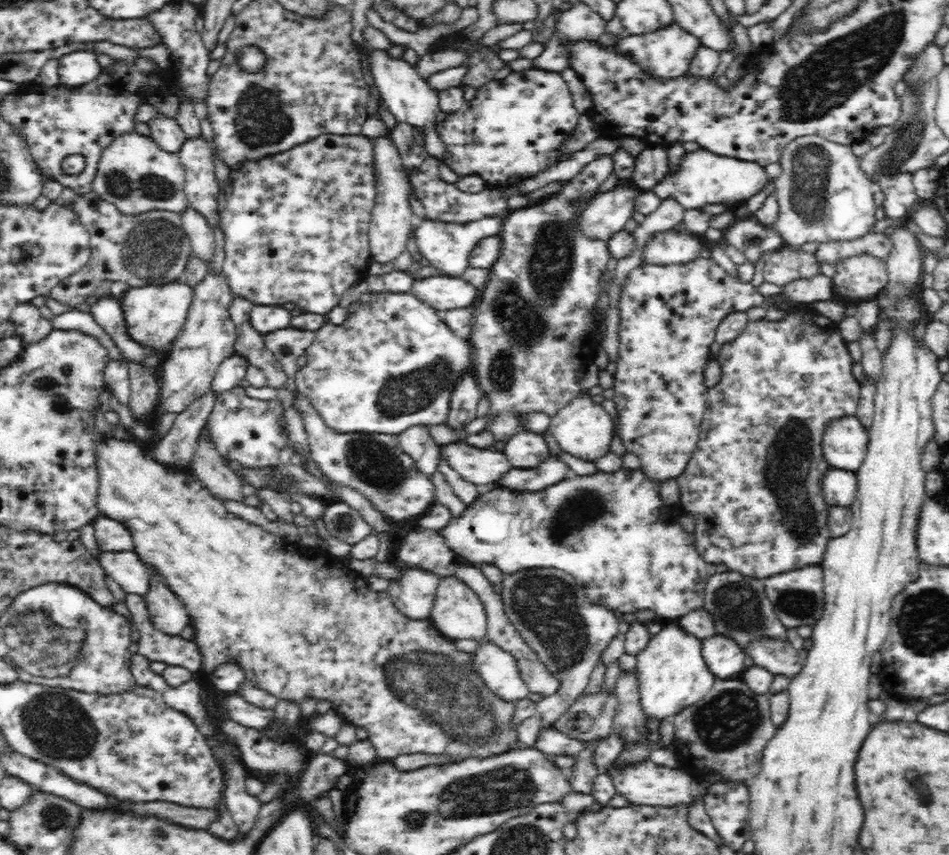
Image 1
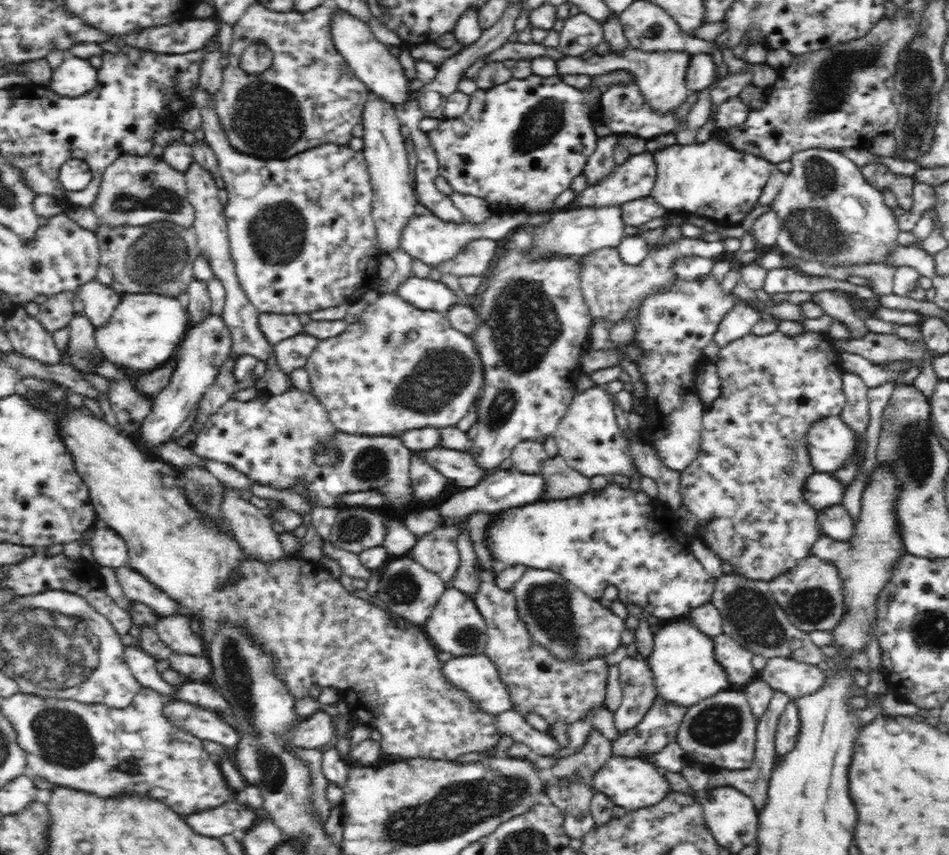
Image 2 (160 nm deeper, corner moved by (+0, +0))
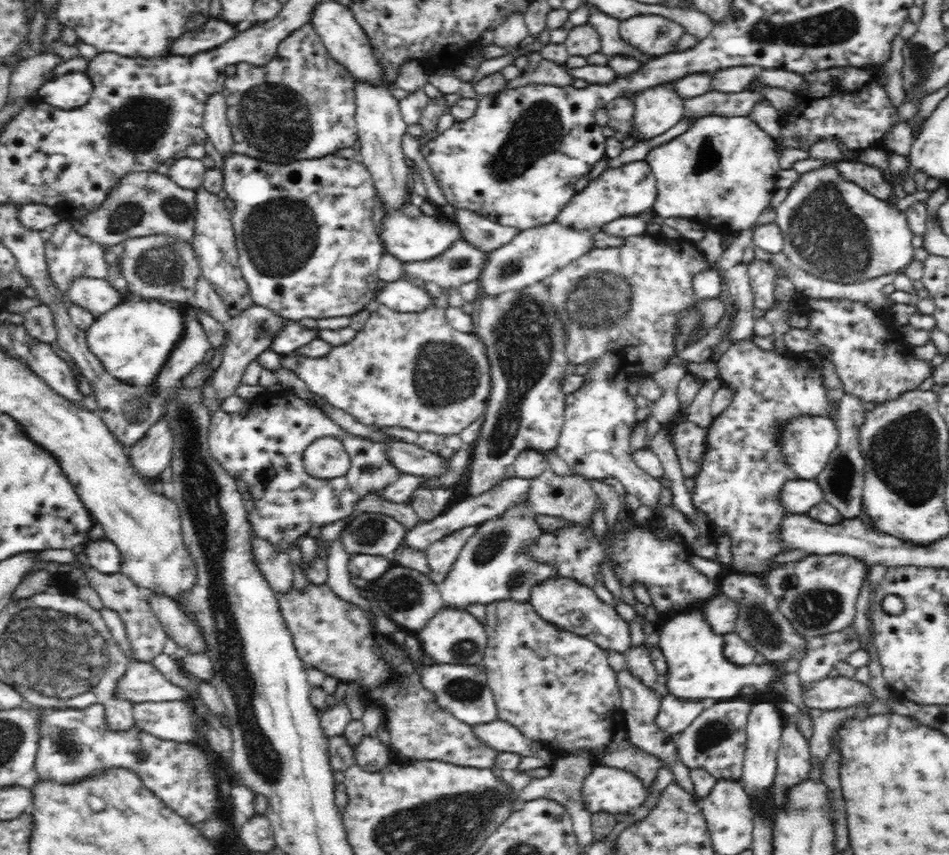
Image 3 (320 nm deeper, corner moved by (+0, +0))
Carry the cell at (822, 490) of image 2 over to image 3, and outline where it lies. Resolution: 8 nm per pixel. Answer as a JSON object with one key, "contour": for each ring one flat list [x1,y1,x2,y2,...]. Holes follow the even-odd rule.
{"contour":[[795,479,782,488,781,505,786,514,806,514,817,503,823,501,823,493,815,480]]}

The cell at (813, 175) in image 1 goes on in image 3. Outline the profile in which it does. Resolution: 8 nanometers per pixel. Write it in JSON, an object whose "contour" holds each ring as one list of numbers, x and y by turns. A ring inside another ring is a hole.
{"contour":[[834,164,806,171,800,182,790,190,788,198,780,203,775,223,783,234,783,253,790,263,822,280,838,284,870,282,872,278,898,273,915,261,913,232,907,223,905,211,901,211,874,196,860,186,838,175]]}

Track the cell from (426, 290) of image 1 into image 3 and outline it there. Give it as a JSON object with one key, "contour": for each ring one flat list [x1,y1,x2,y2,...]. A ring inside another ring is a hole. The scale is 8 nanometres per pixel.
{"contour":[[400,279,386,283,378,292,375,300,392,311,414,312,433,306,430,295,425,289,418,288,410,281]]}

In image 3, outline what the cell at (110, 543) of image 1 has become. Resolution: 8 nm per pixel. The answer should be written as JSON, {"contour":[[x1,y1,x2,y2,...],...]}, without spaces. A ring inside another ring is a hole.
{"contour":[[89,540,84,544,86,564,105,575,118,573,120,570,120,551,108,540]]}

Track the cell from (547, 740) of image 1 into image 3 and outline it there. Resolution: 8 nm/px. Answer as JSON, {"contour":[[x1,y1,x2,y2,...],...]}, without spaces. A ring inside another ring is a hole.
{"contour":[[496,719,489,723,474,725,473,730,474,736,478,736,483,744,496,749,499,753,512,752,522,757,532,756,532,743,508,722]]}

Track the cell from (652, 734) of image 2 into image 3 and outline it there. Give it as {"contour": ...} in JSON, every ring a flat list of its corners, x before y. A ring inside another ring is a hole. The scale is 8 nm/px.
{"contour":[[668,693,661,698,655,724,662,728,666,735,673,736,686,730,704,709,701,700,678,699,677,696]]}

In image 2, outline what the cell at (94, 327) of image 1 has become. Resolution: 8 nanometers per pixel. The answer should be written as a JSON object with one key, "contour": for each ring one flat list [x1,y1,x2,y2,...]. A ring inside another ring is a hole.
{"contour":[[174,357,164,365,156,369,132,369,128,365,120,363,114,364,115,367,124,374,135,386,135,389,146,397,152,398,158,394,165,384,170,380,174,368]]}

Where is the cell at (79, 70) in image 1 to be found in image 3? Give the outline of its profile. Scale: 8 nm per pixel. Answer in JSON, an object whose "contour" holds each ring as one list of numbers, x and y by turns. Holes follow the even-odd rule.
{"contour":[[70,71,42,84,38,94,44,103,57,109,71,111,83,107,90,100,93,84,86,72]]}

